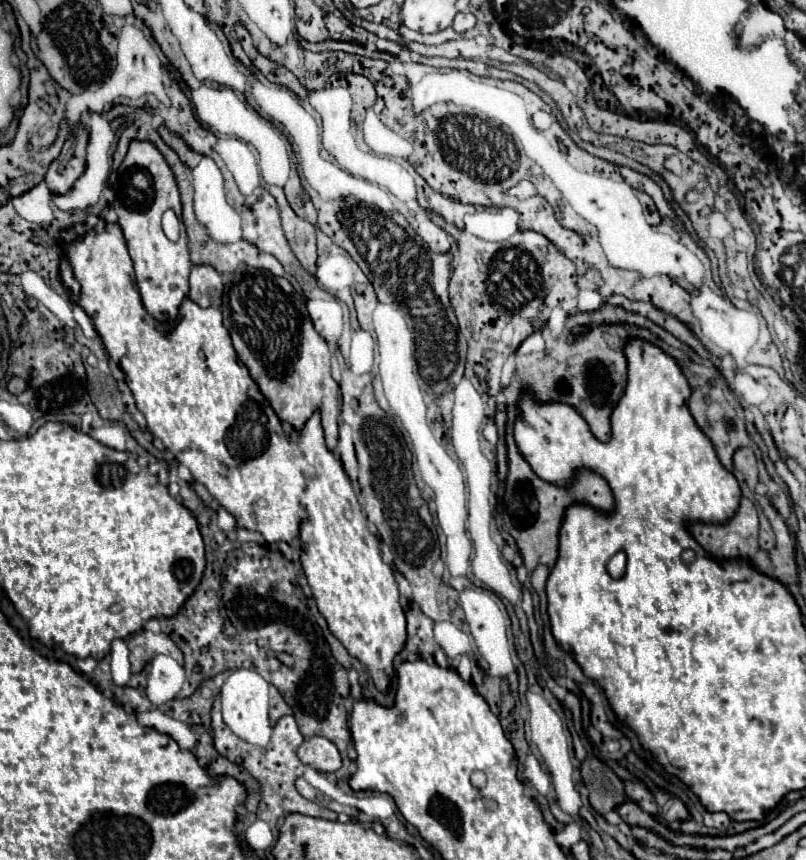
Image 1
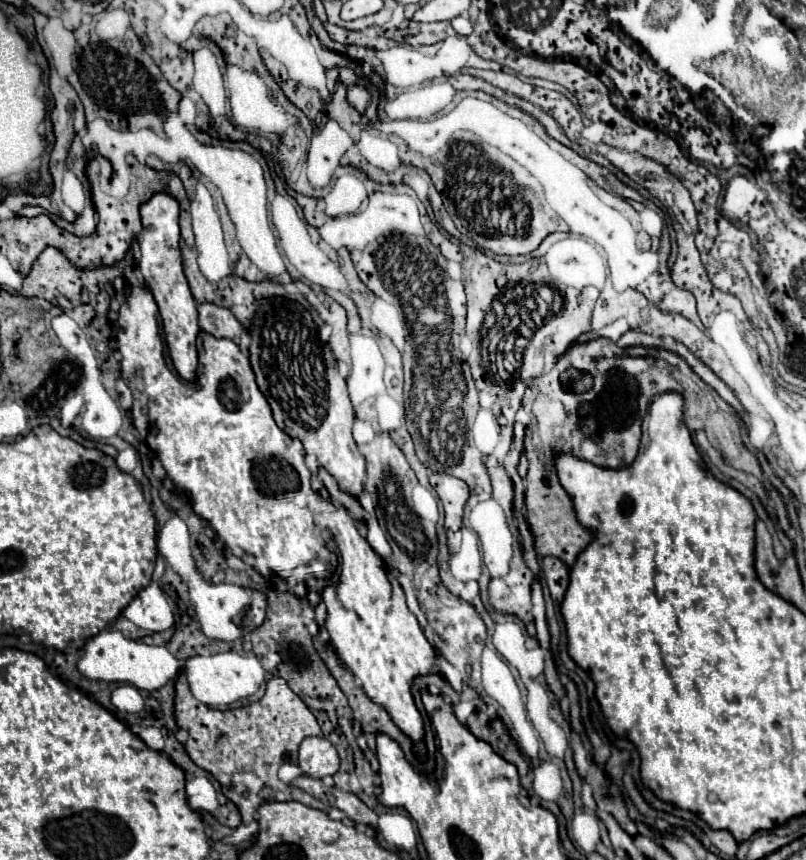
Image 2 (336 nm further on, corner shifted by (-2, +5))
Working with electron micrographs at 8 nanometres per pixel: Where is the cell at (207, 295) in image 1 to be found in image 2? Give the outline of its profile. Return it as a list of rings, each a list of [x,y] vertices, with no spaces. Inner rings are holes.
[[[204,303],[198,305],[198,313],[200,313],[200,329],[220,337],[220,339],[230,339],[234,343],[240,343],[240,333],[242,333],[242,325],[238,323],[238,319],[232,315],[230,309],[212,305],[212,303]]]

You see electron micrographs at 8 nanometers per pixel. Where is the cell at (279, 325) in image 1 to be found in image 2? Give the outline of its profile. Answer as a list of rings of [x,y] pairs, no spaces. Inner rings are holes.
[[[280,297],[258,307],[248,333],[252,337],[250,365],[258,389],[272,407],[276,425],[290,437],[302,441],[306,453],[314,455],[336,479],[340,491],[358,497],[364,489],[366,459],[352,439],[354,407],[346,391],[346,381],[338,373],[336,359],[320,339],[310,313],[300,303]]]

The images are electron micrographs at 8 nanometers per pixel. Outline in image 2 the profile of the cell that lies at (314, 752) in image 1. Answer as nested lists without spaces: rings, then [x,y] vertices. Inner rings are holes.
[[[306,737],[300,743],[298,765],[304,775],[322,779],[326,775],[334,775],[338,771],[338,753],[334,745],[324,737]]]

